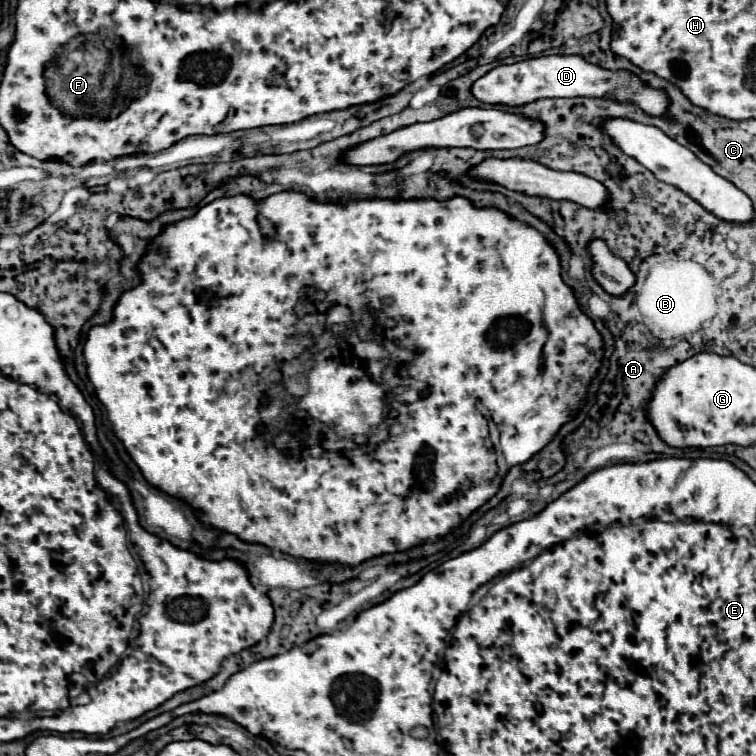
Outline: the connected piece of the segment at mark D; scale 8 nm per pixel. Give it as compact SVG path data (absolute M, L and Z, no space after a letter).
M549 55L549 57L525 59L513 65L499 65L489 73L485 73L483 77L479 77L473 83L471 93L481 103L507 105L507 107L527 105L531 101L545 97L603 97L603 95L609 95L623 103L637 103L649 115L663 115L669 105L669 99L663 91L651 89L633 73L607 71L587 63L579 55Z

